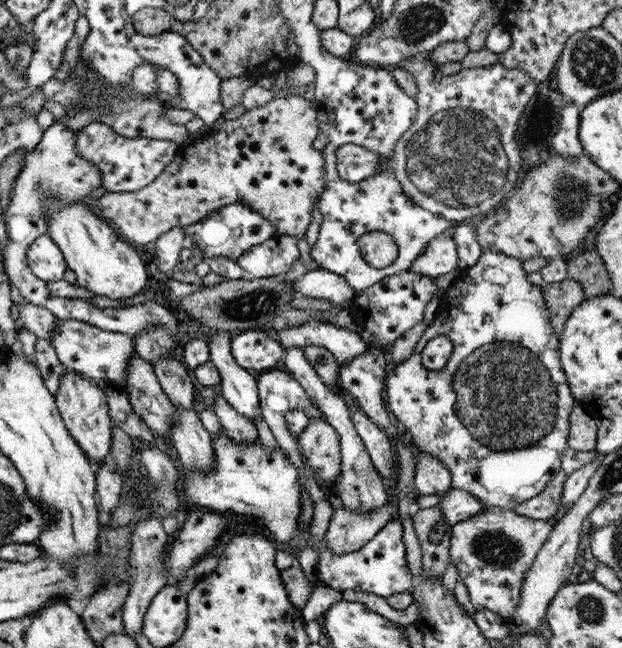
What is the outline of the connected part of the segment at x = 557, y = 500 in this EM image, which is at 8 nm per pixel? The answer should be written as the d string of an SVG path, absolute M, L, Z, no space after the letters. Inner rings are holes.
M560 470L557 474L553 475L551 480L546 482L546 485L539 494L514 505L511 509L515 514L521 516L547 521L548 518L555 516L555 512L561 508L562 488L565 478L565 472Z

